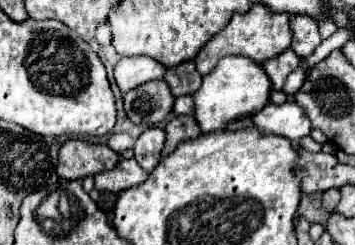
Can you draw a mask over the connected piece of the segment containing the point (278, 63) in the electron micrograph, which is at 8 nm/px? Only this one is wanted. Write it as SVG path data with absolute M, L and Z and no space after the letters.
M287 49L279 57L273 57L273 59L263 63L263 69L265 69L265 73L269 75L269 79L273 83L273 89L277 89L277 91L281 91L287 75L291 71L295 71L297 67L299 67L299 55L293 49Z

